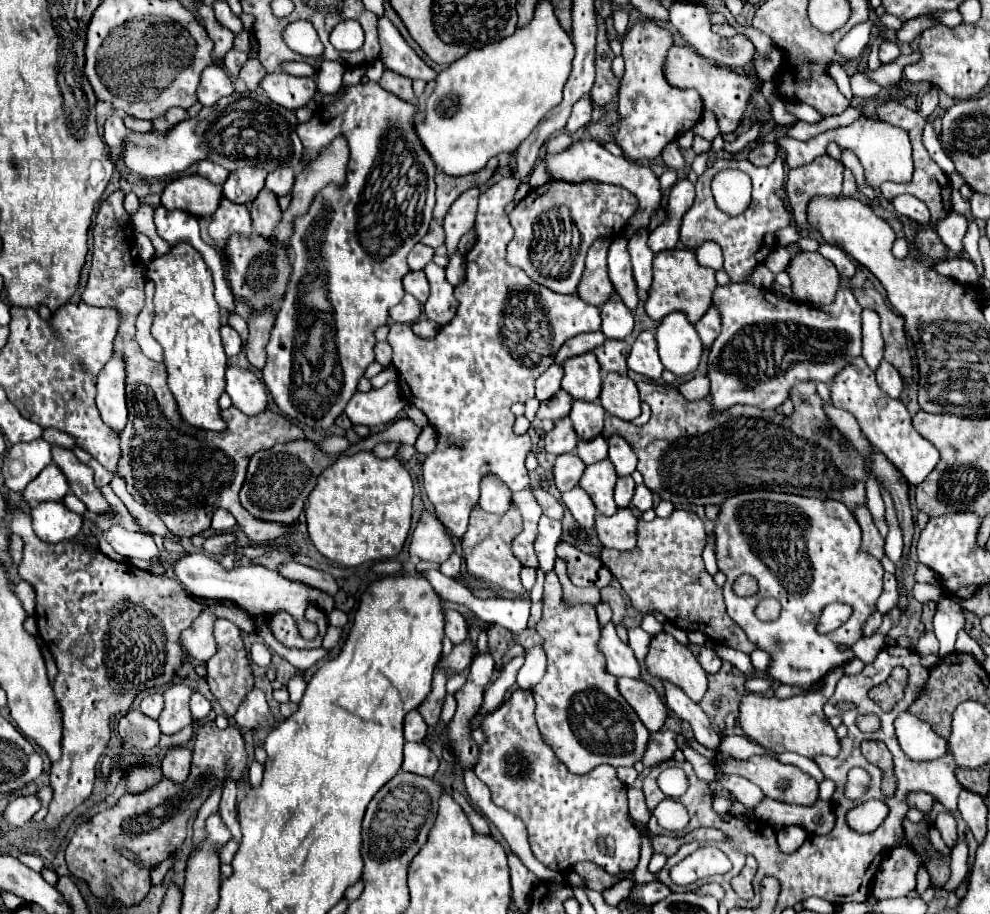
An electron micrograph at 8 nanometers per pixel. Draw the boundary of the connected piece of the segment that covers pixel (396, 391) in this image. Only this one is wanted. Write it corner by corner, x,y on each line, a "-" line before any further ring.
396,381
386,383
380,389
370,389
368,393
356,391
346,405
346,415
354,425
386,425
398,417
406,407
406,399

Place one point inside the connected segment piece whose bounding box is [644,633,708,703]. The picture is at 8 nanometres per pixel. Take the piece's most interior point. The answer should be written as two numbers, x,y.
668,660

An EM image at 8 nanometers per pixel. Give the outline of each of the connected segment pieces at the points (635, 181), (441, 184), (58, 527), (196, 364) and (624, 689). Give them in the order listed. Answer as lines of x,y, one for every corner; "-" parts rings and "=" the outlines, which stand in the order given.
592,139
576,141
570,149
562,151
558,155
550,155
546,159
546,163
548,163
548,169
552,173
552,179
562,179
562,181
568,181
568,183
582,183
586,179
596,179
596,181
620,185
620,187
632,191
638,197
638,201
640,201
640,211
630,219
626,237
630,237
636,229
642,229
642,227
646,227
650,223
650,217
654,215
654,207
662,199
658,177
652,173
650,167
640,165
636,161
630,161
626,157
614,157
610,151
606,151
600,143
596,143
=
490,159
490,163
484,167
484,171
476,171
476,175
464,175
464,177
448,177
444,173
436,175
436,207
434,207
434,219
442,223
446,217
450,205
470,187
484,185
494,169
498,167
496,159
=
46,501
32,509
34,531
42,541
60,543
74,539
82,529
82,517
66,509
62,501
=
180,243
172,247
168,255
148,263
146,275
156,283
156,317
152,323
152,337
164,349
168,387
176,399
180,417
198,429
222,433
226,431
226,423
222,419
218,399
226,389
224,373
228,365
222,349
221,314
214,299
212,273
192,245
=
622,677
622,679
618,679
618,689
620,689
622,697
634,707
636,715
640,717
640,721
644,723
644,727
650,733
656,733
662,729
662,725
668,717
668,709
652,685
644,683
640,679

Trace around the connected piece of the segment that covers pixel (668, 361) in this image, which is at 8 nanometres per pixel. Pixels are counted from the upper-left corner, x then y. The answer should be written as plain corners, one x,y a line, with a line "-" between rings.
676,311
664,317
656,329
656,341
664,369
676,377
684,377
698,367
704,349
694,325
684,313

